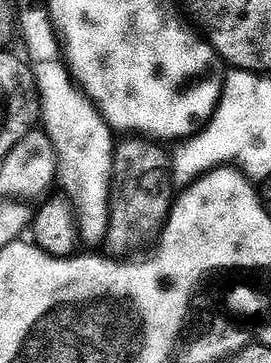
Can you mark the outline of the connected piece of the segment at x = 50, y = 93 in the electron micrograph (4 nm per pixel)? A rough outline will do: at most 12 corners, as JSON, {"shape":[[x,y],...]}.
{"shape":[[32,65],[59,184],[102,243],[117,140],[68,65]]}

